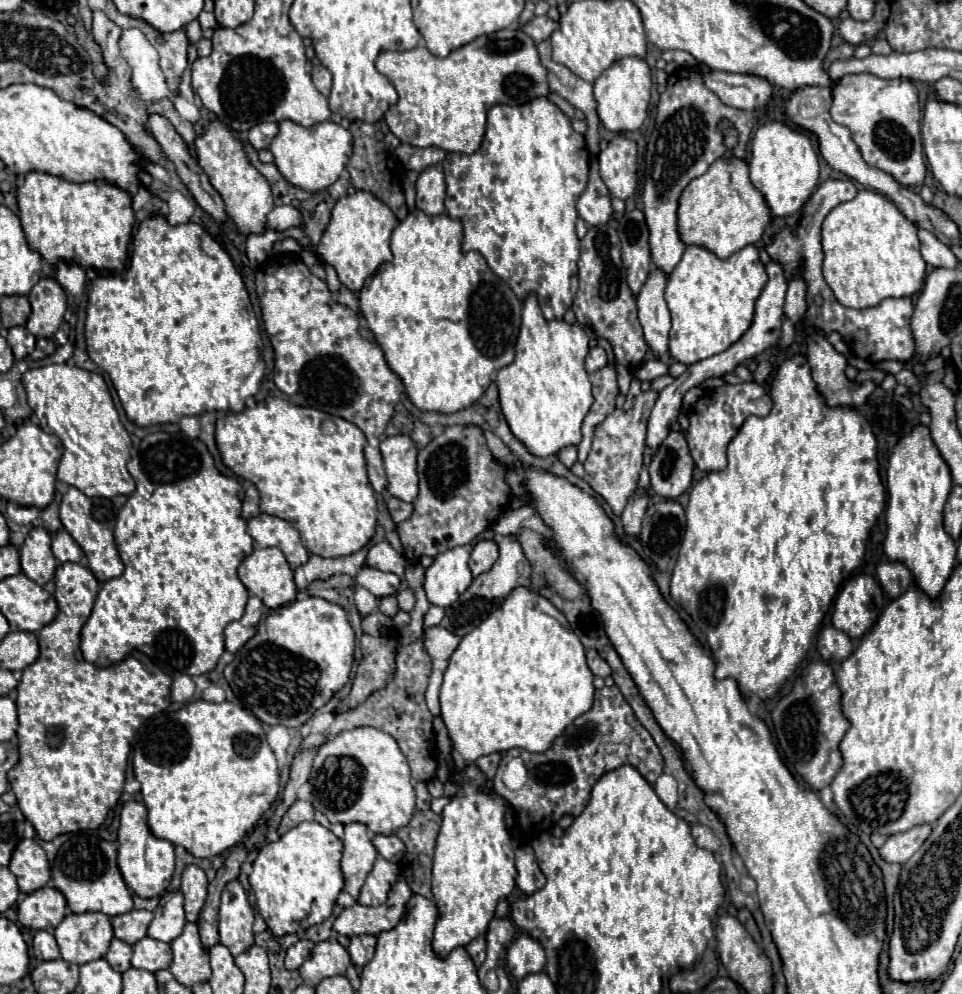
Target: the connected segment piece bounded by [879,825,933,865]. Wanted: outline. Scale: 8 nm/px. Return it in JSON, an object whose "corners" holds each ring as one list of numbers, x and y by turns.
{"corners":[[917,825,909,831,903,831,903,833,895,833,891,835,885,845,879,849,883,859,885,861,891,861,891,863,907,863,913,853,925,843,925,839,931,835,931,825]]}

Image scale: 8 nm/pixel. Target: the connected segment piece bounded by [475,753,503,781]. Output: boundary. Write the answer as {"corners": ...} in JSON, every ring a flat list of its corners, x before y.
{"corners":[[503,753,483,755,483,757,479,757,479,759,475,761,475,765,479,765,479,769,483,771,483,775,485,775,485,777,491,781,491,779,493,779,493,775,495,775,495,771,497,771,497,767,499,767,501,757,503,757]]}

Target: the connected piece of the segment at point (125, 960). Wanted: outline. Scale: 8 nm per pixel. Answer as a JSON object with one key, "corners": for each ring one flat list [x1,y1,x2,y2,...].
{"corners":[[113,939,111,941,111,947,109,947,109,953,105,955,105,959,109,961,109,965,115,971,125,973,131,967,131,955,133,955,131,945,127,945,127,943,119,941,119,939]]}

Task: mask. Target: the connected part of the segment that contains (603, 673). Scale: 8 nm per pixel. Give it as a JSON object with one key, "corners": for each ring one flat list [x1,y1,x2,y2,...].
{"corners":[[593,649,587,651,587,665,589,669,593,671,593,675,599,675,599,677,607,677,611,675,611,667,599,657,599,653,595,653]]}

